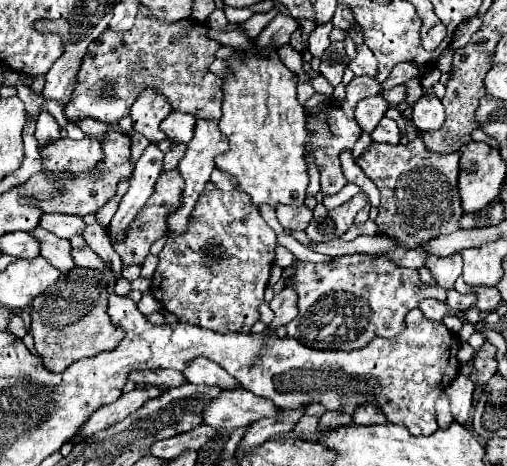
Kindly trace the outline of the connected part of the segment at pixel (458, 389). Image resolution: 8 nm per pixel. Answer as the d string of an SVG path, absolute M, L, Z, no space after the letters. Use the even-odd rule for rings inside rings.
M457 375L453 385L449 385L449 389L445 391L445 395L449 397L449 403L451 403L451 413L453 413L455 421L461 425L465 425L465 421L469 419L473 391L475 391L475 383L465 375Z

